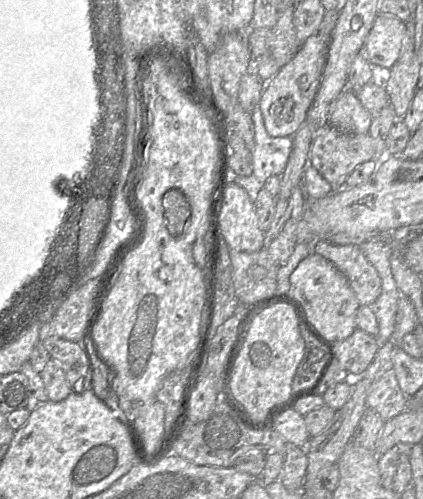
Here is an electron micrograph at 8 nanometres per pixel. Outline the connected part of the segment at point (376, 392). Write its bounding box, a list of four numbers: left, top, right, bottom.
[367,371,407,421]

